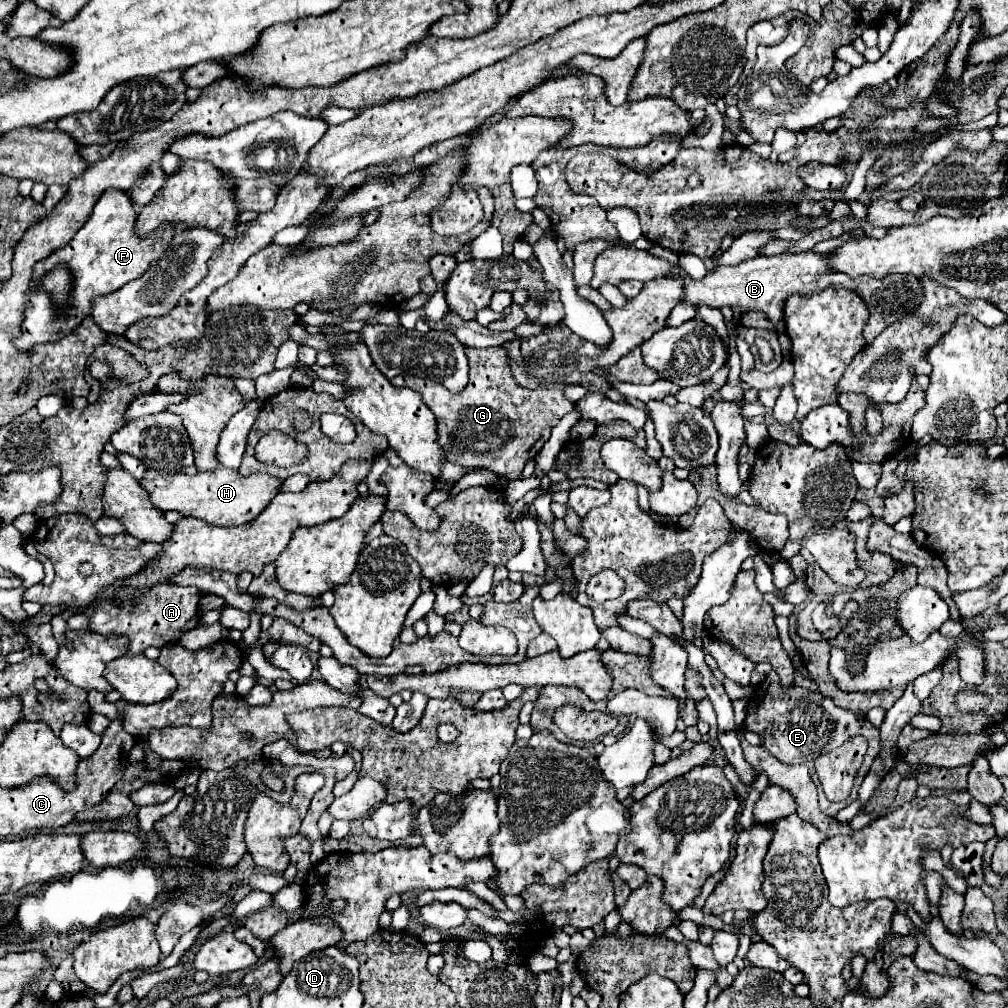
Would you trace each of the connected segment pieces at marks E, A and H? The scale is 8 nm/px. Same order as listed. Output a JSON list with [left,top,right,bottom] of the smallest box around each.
[[745,672,879,816],[101,584,201,656],[141,466,283,526]]

